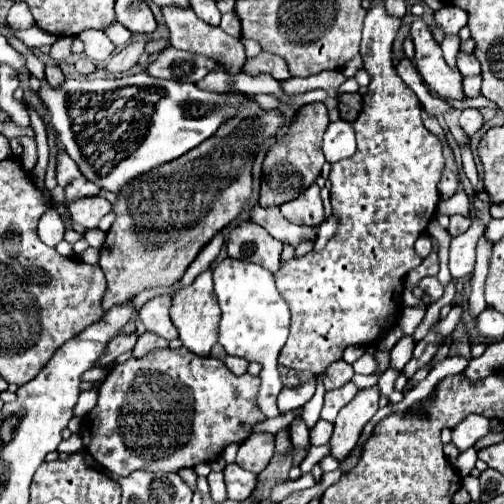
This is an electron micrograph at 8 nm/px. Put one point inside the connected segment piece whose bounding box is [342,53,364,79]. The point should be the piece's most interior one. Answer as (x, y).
(354, 65)

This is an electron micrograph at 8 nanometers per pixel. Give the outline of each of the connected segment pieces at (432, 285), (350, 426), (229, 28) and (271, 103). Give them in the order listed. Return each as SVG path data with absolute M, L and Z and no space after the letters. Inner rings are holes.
M424 277L424 279L418 283L418 287L420 287L424 293L430 295L430 301L432 301L432 303L438 301L438 299L442 297L442 293L444 293L444 287L440 285L440 281L438 281L436 277Z
M378 387L362 389L358 395L338 413L334 423L334 433L330 437L330 455L342 463L350 451L356 447L364 425L374 417L378 411L380 391Z
M232 9L232 11L228 11L228 13L222 15L220 27L222 27L228 35L234 35L234 37L240 37L240 35L242 35L242 33L240 33L240 17L238 17L236 9Z
M250 95L250 97L246 97L246 99L256 101L256 105L258 105L262 111L272 111L272 109L278 109L278 105L280 105L280 101L278 101L276 97L272 97L272 95Z

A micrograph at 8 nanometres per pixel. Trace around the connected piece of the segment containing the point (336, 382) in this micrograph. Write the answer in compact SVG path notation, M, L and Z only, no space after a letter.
M334 361L332 365L326 367L326 371L322 373L322 383L326 387L326 391L330 389L336 389L336 387L344 387L354 375L354 369L352 365L348 365L346 361Z

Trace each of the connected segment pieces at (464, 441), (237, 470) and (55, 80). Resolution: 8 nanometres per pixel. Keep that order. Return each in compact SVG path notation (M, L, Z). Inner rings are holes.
M470 415L464 419L456 429L452 429L452 443L458 447L460 453L470 449L480 437L484 437L490 431L490 421L480 415Z
M236 463L226 465L224 477L226 477L226 487L228 487L228 499L232 501L246 501L256 489L256 485L260 483L258 475L244 471Z
M46 65L46 79L50 83L50 87L60 87L64 83L64 75L56 65Z

